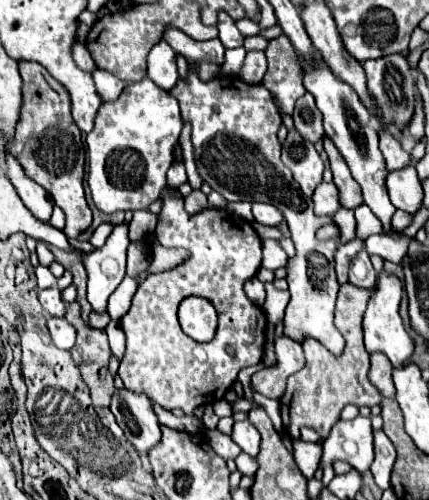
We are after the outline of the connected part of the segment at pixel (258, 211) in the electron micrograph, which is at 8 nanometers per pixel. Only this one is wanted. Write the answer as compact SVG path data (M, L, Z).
M252 204L252 210L254 210L254 218L258 224L264 224L264 226L278 226L284 216L272 206L272 204Z

